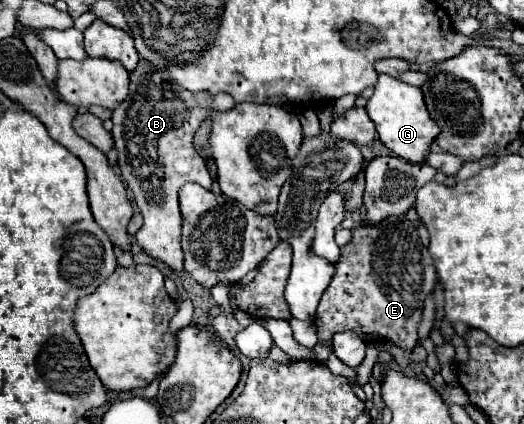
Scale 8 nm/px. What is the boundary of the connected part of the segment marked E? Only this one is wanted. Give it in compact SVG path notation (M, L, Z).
M410 208L400 216L388 216L378 224L354 226L352 240L340 248L336 274L328 290L324 292L314 316L314 324L318 328L318 342L332 344L334 334L352 330L352 332L358 332L364 342L390 340L410 354L418 344L418 324L422 320L424 300L438 282L436 266L428 252L428 244L430 244L430 234L414 208Z

